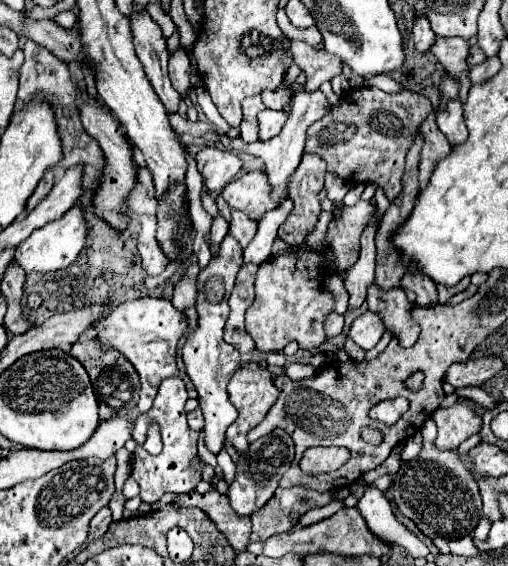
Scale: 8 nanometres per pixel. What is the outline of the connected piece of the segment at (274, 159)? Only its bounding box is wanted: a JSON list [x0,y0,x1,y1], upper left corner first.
[219,90,329,198]

